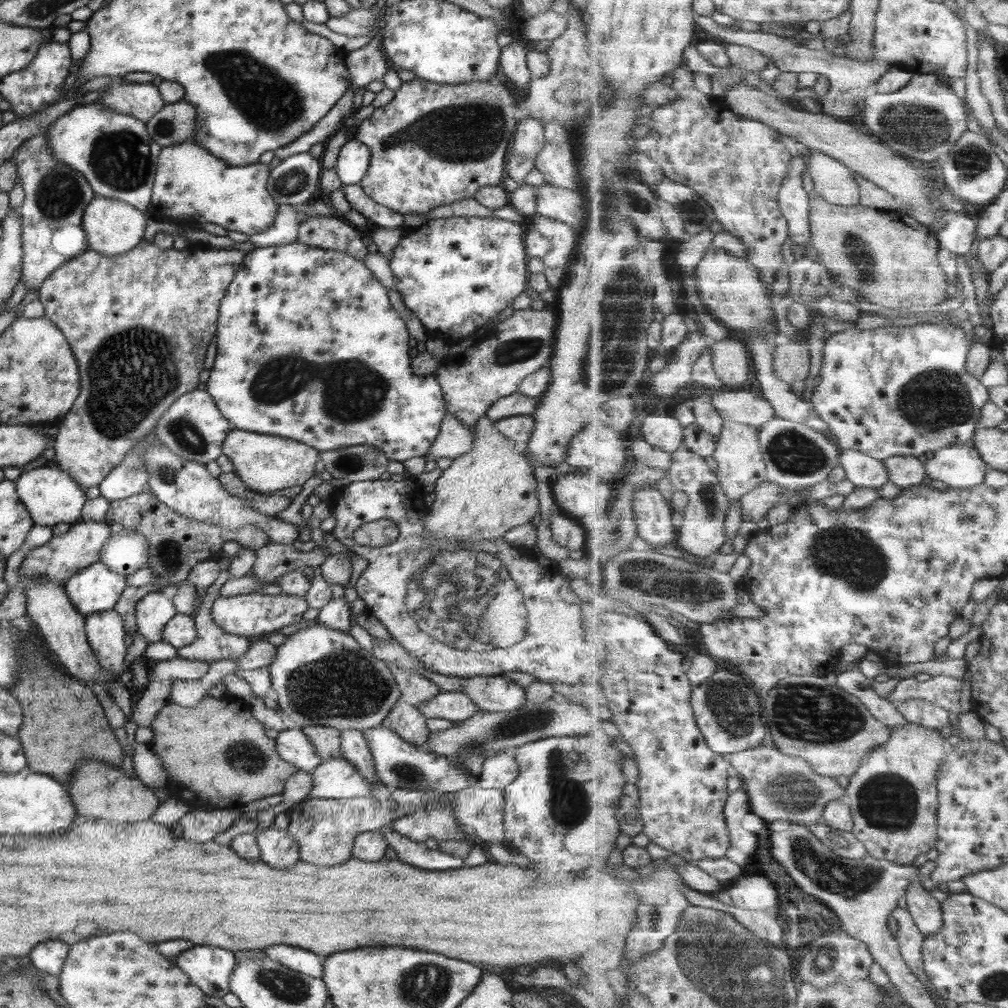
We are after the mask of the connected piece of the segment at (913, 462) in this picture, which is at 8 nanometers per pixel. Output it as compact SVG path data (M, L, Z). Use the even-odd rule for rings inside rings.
M893 456L887 458L884 465L888 468L890 481L901 489L922 484L928 476L924 459L913 456Z

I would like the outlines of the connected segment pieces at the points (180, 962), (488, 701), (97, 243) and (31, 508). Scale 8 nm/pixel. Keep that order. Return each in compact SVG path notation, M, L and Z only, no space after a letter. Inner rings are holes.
M193 945L179 951L174 960L179 970L204 995L221 999L229 992L229 974L237 962L232 951L216 946Z
M477 676L460 683L462 693L485 713L507 713L525 705L524 688L504 676Z
M94 196L85 206L81 218L81 228L85 230L86 246L107 257L117 257L135 248L142 241L147 214L133 206L117 200Z
M36 467L21 473L14 482L16 495L26 507L35 526L52 527L54 524L72 524L80 518L81 508L87 500L78 484L56 467Z

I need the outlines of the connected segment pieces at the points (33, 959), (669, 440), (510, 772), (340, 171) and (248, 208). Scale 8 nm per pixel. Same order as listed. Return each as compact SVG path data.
M41 942L34 946L26 957L33 968L49 976L59 974L62 962L65 960L68 945L64 942Z
M648 415L639 429L649 444L671 454L685 443L684 426L672 415Z
M497 751L484 757L481 772L477 776L480 787L503 791L518 773L518 766L513 758L503 751Z
M354 138L342 144L334 166L341 185L359 185L361 179L367 173L369 161L370 150L368 146L361 144Z
M191 141L163 147L156 159L147 213L159 222L167 220L182 227L199 228L201 223L211 223L243 235L262 232L278 212L278 205L266 190L270 166L259 162L227 166Z

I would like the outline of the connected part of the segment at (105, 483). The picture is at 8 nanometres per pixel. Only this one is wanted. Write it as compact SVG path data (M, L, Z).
M131 450L98 484L98 489L107 501L121 500L146 490L146 480L141 451Z

